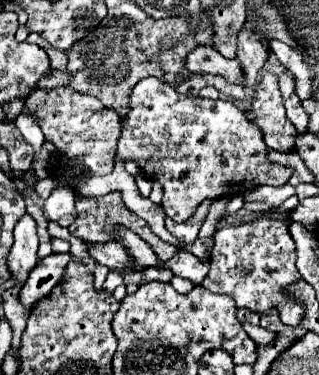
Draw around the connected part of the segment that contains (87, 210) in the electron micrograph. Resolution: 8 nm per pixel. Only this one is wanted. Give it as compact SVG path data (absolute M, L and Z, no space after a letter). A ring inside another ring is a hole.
M110 192L110 194L100 196L100 198L76 198L76 210L78 210L78 218L68 226L68 230L70 230L72 236L76 236L76 238L80 238L80 240L86 240L86 242L108 242L108 240L110 240L110 238L108 238L108 226L120 224L120 226L128 226L132 232L140 234L148 244L152 244L152 248L156 250L156 256L158 256L162 262L170 260L170 258L180 250L178 246L160 240L160 238L150 230L150 226L148 226L146 220L138 218L132 210L128 210L128 208L124 206L124 200L122 200L122 194L120 194L120 192Z

